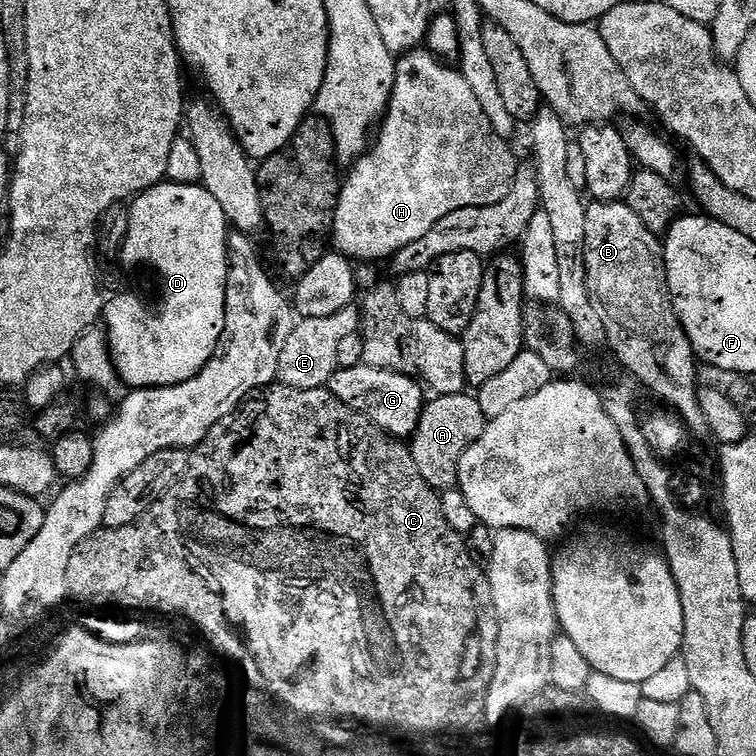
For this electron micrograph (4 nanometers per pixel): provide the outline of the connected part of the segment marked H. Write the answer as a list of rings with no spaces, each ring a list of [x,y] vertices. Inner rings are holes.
[[[427,50],[406,52],[396,60],[396,77],[392,87],[392,97],[388,100],[387,109],[379,121],[378,128],[380,126],[380,133],[377,136],[375,133],[374,136],[376,145],[373,143],[367,153],[360,156],[351,165],[352,173],[349,174],[348,178],[346,176],[343,179],[340,194],[337,197],[336,211],[333,213],[332,227],[330,229],[331,239],[334,238],[336,242],[335,251],[337,253],[343,254],[353,261],[380,260],[383,256],[391,258],[395,256],[396,251],[402,246],[422,238],[422,234],[426,234],[438,221],[446,218],[446,214],[454,214],[454,210],[485,208],[491,204],[502,202],[502,198],[506,198],[506,194],[510,194],[512,185],[516,182],[518,161],[516,161],[515,154],[508,149],[509,141],[505,137],[499,136],[494,130],[490,118],[486,118],[478,98],[474,98],[474,90],[470,90],[470,82],[466,82],[464,73],[455,67],[452,67],[453,69],[447,68],[444,64],[447,63],[441,62]]]

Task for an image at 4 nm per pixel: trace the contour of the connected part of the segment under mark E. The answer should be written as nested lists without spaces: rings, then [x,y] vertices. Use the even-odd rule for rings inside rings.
[[[349,306],[330,314],[330,318],[310,318],[293,323],[292,332],[282,346],[278,362],[278,380],[287,388],[314,390],[324,388],[340,368],[338,345],[345,338],[357,335],[360,330],[360,312]]]

